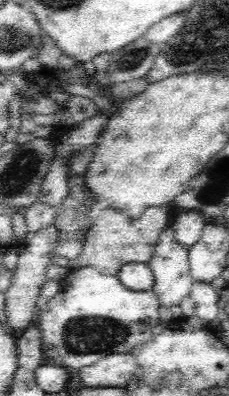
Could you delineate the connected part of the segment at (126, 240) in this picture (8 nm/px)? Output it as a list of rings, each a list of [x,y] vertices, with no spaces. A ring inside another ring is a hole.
[[[116,206],[104,208],[88,231],[86,243],[82,253],[69,263],[70,269],[82,267],[96,267],[100,273],[117,276],[120,268],[128,263],[148,263],[154,255],[159,238],[168,229],[168,208],[148,208],[138,218],[132,218],[126,210]]]

